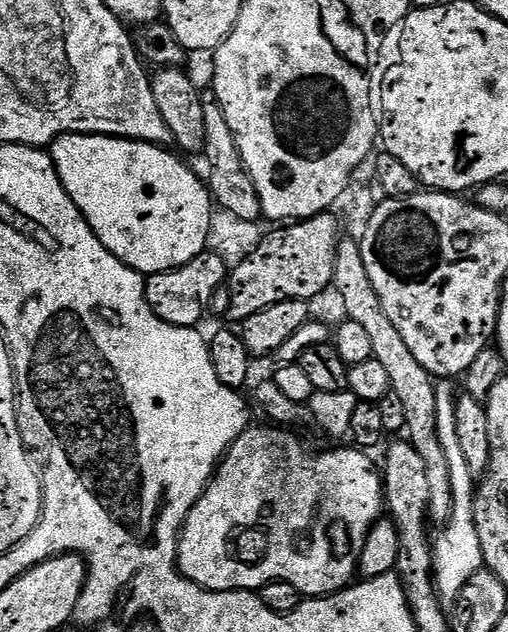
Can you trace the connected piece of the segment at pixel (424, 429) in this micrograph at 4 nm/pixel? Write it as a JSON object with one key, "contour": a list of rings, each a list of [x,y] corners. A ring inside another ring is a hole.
{"contour":[[[339,238],[332,287],[335,292],[338,290],[338,295],[342,298],[342,307],[346,310],[345,318],[356,321],[369,333],[373,359],[384,365],[391,392],[400,397],[400,402],[404,404],[407,413],[405,434],[408,436],[408,442],[416,449],[416,453],[420,453],[424,467],[428,469],[429,518],[433,522],[435,519],[439,525],[445,524],[454,511],[454,497],[450,484],[448,457],[442,448],[441,428],[436,425],[436,380],[433,375],[427,373],[424,365],[420,365],[420,361],[416,361],[416,357],[412,357],[404,337],[400,337],[396,325],[388,321],[388,313],[384,313],[384,305],[380,305],[380,297],[376,297],[376,289],[372,285],[372,280],[368,278],[368,269],[364,265],[362,256],[362,245],[357,238]]]}

